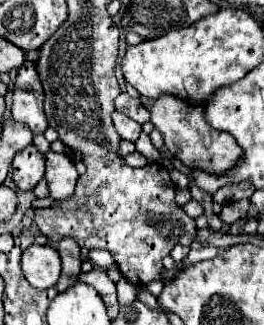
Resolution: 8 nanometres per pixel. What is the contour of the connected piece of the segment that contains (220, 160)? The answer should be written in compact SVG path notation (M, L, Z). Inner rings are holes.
M161 94L157 102L145 102L145 98L139 100L151 112L151 124L163 134L169 152L175 158L179 158L185 166L199 166L209 172L221 174L233 168L235 162L239 160L241 156L239 144L227 132L215 130L207 124L207 120L203 118L203 106L189 106L187 102L181 102L181 98L173 98L173 94Z

